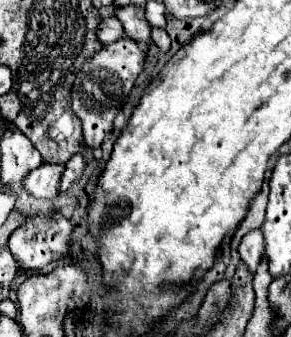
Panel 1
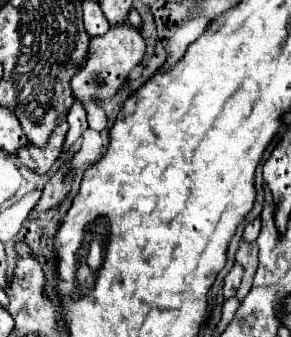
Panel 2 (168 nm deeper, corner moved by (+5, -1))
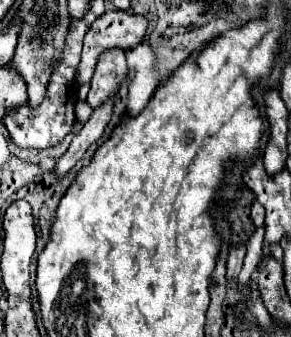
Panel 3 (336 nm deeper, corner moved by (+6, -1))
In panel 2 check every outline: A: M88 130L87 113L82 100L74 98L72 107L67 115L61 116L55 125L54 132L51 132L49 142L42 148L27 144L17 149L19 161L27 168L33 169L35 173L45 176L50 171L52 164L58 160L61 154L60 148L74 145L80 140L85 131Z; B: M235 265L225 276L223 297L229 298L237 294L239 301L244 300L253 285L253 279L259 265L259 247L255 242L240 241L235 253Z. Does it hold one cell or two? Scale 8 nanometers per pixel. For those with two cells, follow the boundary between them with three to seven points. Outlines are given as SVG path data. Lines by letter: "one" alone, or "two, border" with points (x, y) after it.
A: two, border (66, 115), (65, 119), (68, 127), (64, 145)
B: two, border (236, 262), (243, 269), (237, 293)

